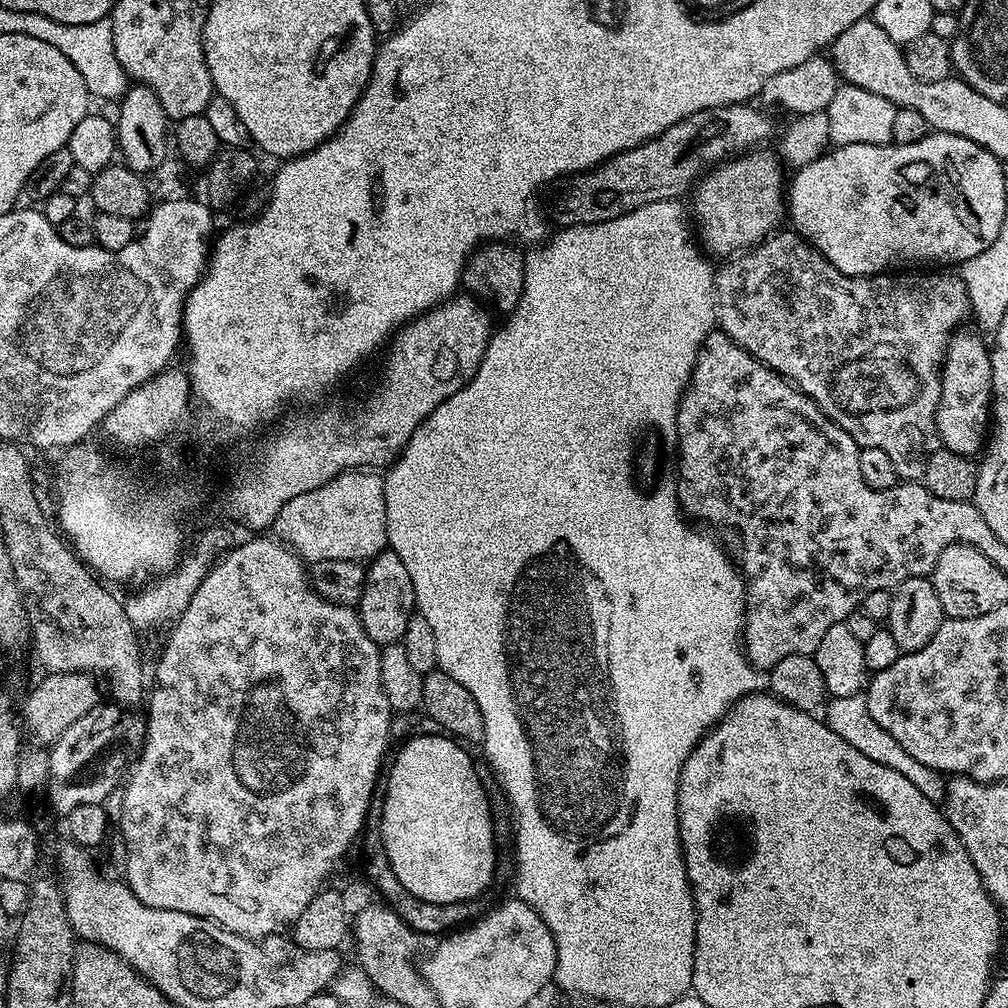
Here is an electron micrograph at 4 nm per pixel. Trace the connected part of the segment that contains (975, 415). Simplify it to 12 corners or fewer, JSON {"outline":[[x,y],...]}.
{"outline":[[960,330],[940,365],[936,433],[954,454],[985,447],[992,354]]}

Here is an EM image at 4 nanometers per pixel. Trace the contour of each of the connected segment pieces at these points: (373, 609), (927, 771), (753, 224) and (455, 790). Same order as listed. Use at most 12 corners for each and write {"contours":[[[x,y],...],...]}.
{"contours":[[[402,558],[369,559],[358,611],[381,646],[401,643],[415,608]],[[863,695],[837,696],[826,723],[838,738],[943,801],[945,777],[910,758]],[[761,146],[696,181],[709,257],[768,239],[786,216],[785,169]],[[444,734],[401,746],[378,840],[435,904],[496,876],[492,803]]]}

